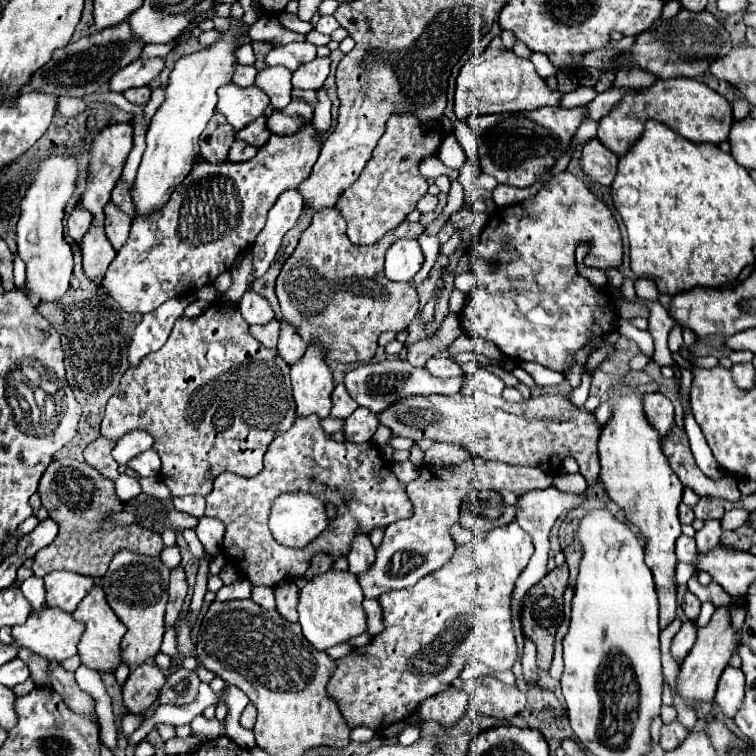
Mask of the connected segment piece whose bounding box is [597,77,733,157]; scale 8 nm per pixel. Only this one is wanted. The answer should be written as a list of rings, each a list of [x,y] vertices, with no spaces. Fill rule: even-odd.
[[[685,77],[657,79],[653,87],[642,89],[635,95],[623,97],[611,109],[611,113],[599,121],[597,139],[617,157],[623,157],[629,151],[629,147],[639,139],[639,127],[643,127],[649,119],[665,123],[675,133],[683,135],[689,141],[719,145],[729,135],[733,113],[727,99],[715,93],[713,89],[709,89],[705,83],[699,83],[695,79],[685,79]]]

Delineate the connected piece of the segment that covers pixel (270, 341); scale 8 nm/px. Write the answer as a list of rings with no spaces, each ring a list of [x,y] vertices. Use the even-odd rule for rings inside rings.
[[[273,319],[267,325],[251,325],[249,331],[265,347],[277,347],[277,339],[279,339],[279,321],[277,319]]]

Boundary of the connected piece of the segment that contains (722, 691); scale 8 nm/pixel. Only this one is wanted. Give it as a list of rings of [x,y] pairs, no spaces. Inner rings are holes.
[[[727,667],[719,679],[717,693],[715,693],[715,703],[721,707],[721,711],[727,717],[733,717],[741,705],[745,691],[745,675],[737,667]]]

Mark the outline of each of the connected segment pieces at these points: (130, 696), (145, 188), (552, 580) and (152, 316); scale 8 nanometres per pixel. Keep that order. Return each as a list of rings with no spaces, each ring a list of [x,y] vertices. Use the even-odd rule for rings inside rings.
[[[145,663],[133,669],[127,683],[123,685],[123,703],[129,713],[141,715],[147,711],[157,701],[163,683],[165,673],[155,663]]]
[[[231,15],[227,19],[229,31],[221,33],[219,39],[207,49],[183,55],[169,75],[169,83],[165,87],[165,101],[151,119],[147,131],[147,149],[143,153],[143,161],[135,179],[133,203],[137,215],[149,215],[151,211],[161,209],[169,201],[171,191],[191,171],[191,161],[199,153],[199,135],[215,113],[217,89],[231,83],[233,67],[237,65],[235,51],[239,49],[239,39],[243,37],[241,29],[247,25],[243,19],[235,19]]]
[[[563,565],[559,569],[553,569],[539,583],[535,583],[527,591],[527,595],[523,599],[521,629],[523,629],[523,635],[535,643],[535,647],[537,647],[537,665],[541,669],[549,669],[549,665],[553,661],[553,641],[555,641],[555,633],[557,633],[557,627],[563,623],[563,591],[567,587],[567,579],[569,579],[567,565]]]
[[[169,299],[155,311],[143,315],[143,321],[135,327],[135,337],[129,345],[129,369],[137,367],[143,357],[149,353],[161,349],[165,341],[169,339],[169,333],[173,329],[173,323],[183,315],[183,309],[187,307],[185,299]]]

